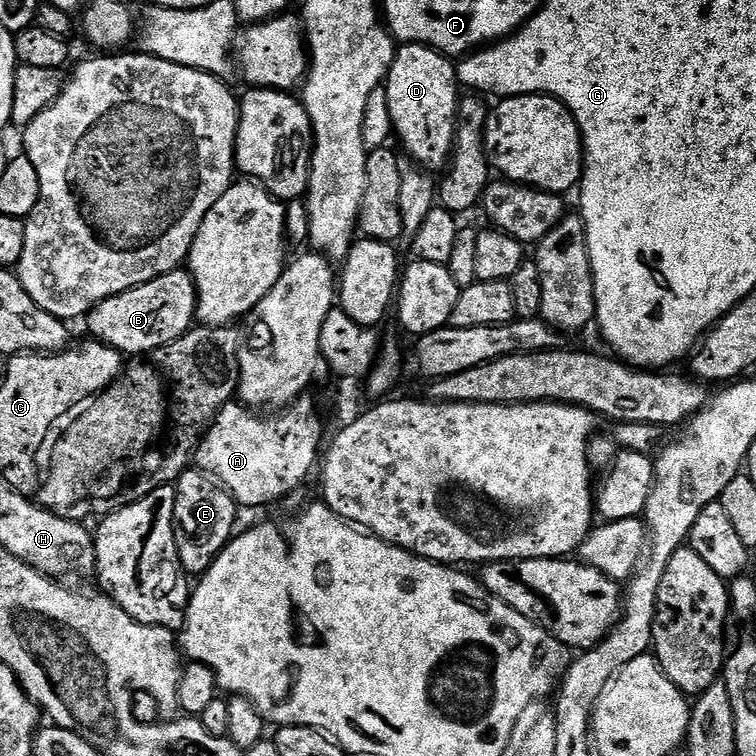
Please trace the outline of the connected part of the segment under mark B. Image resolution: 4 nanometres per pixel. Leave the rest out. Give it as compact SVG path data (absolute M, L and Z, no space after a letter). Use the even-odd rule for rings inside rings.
M187 270L167 272L142 286L106 298L101 304L93 306L86 317L87 335L91 339L109 344L132 358L182 338L195 320L196 284Z

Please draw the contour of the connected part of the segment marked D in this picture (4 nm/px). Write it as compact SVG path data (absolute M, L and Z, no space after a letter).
M404 44L397 47L396 60L388 71L386 87L395 139L404 143L408 151L405 153L421 168L443 169L456 141L456 64L424 44Z

